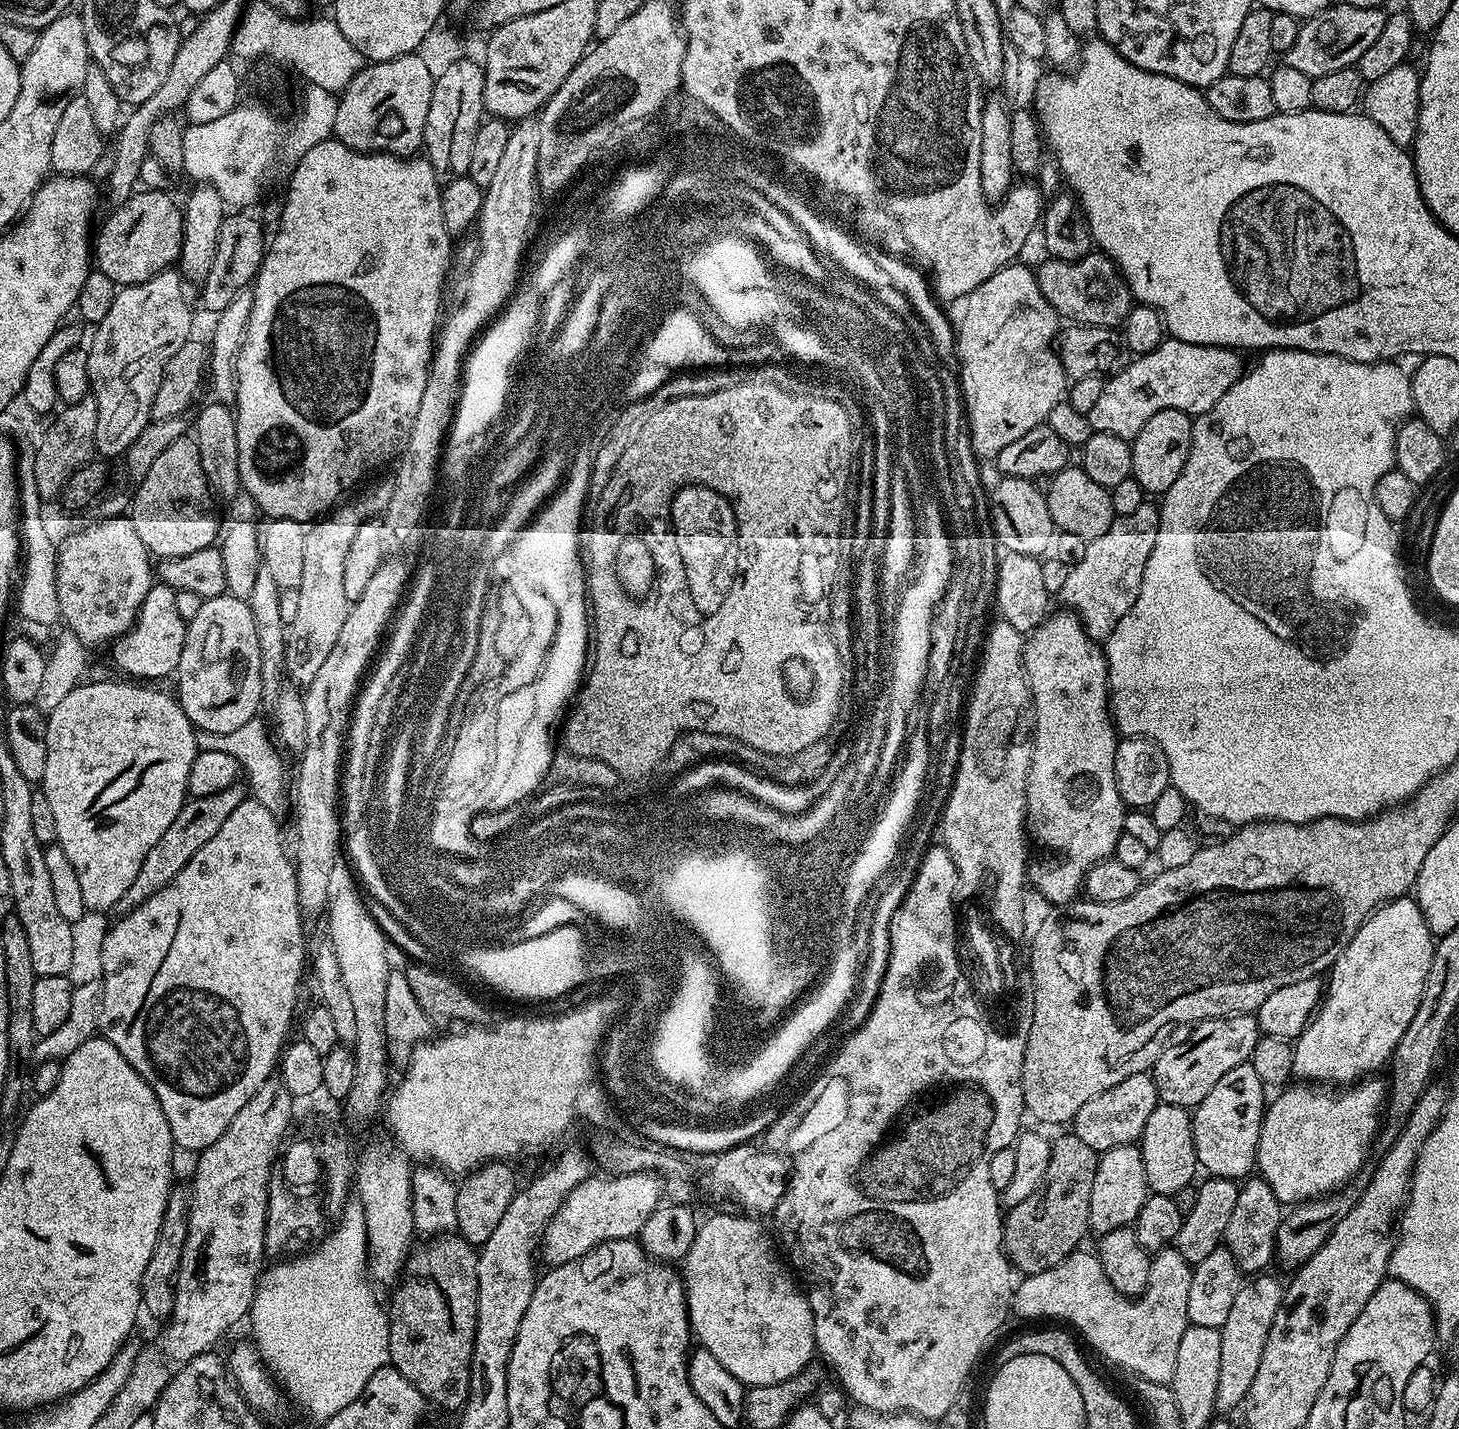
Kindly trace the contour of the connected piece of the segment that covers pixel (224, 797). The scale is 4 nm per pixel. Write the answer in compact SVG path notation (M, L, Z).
M233 786L220 790L218 794L194 796L184 803L182 810L178 810L178 818L174 818L174 822L170 822L166 834L162 834L162 838L158 838L158 842L154 842L154 850L150 850L150 854L146 854L146 859L138 869L138 878L134 878L134 882L130 882L130 890L126 890L126 894L122 894L122 898L118 898L114 909L117 917L124 917L128 912L142 906L142 902L146 902L146 898L158 894L158 890L162 890L162 886L174 882L174 878L178 878L178 874L182 874L182 866L186 866L186 862L190 862L190 858L194 858L194 854L198 854L198 850L202 850L202 846L206 846L206 842L210 842L210 838L214 838L214 834L218 834L218 830L222 830L226 818L230 818L230 814L234 814L234 810L238 810L240 803L245 800L246 792L243 787L241 788Z

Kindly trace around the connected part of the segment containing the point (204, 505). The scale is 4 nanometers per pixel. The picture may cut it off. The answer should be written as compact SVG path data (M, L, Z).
M195 439L170 442L135 488L136 497L133 495L130 500L130 519L134 530L138 530L138 538L142 538L153 557L182 558L217 543L222 523L216 517L217 501L202 470Z

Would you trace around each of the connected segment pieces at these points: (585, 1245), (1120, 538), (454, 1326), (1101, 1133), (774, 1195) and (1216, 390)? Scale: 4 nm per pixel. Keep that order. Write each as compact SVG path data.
M655 1172L598 1176L583 1180L572 1189L554 1218L544 1227L542 1260L545 1265L583 1260L591 1248L597 1248L602 1242L635 1237L652 1212L662 1204L662 1180Z
M1145 502L1134 514L1115 517L1106 534L1098 534L1083 545L1080 561L1071 565L1064 576L1060 596L1067 607L1079 616L1084 629L1097 642L1107 641L1108 636L1122 622L1126 610L1134 606L1138 590L1142 590L1142 574L1150 562L1150 550L1158 538L1160 525L1159 507Z
M437 1234L424 1245L413 1247L408 1261L404 1264L404 1271L398 1281L396 1293L392 1296L392 1305L387 1305L388 1313L388 1359L391 1367L397 1368L411 1384L424 1396L425 1401L437 1404L440 1408L459 1410L468 1401L468 1387L470 1386L470 1366L472 1365L472 1351L474 1350L474 1334L476 1333L476 1311L478 1310L478 1252L473 1245L466 1243L459 1234Z
M1148 1072L1130 1074L1118 1086L1110 1086L1110 1090L1102 1090L1098 1098L1090 1098L1082 1110L1072 1120L1071 1131L1086 1146L1090 1146L1098 1154L1110 1150L1114 1146L1136 1144L1141 1134L1146 1130L1146 1121L1154 1114L1158 1103L1155 1079Z
M739 1144L719 1153L708 1176L708 1190L716 1198L726 1198L747 1213L763 1216L775 1213L777 1202L787 1188L790 1166L787 1159L777 1151L760 1150L756 1144Z
M1166 338L1158 350L1129 359L1123 370L1111 373L1104 380L1102 394L1086 413L1092 431L1114 434L1131 442L1158 410L1182 410L1193 418L1201 416L1244 375L1246 363L1240 356L1243 355L1235 348Z

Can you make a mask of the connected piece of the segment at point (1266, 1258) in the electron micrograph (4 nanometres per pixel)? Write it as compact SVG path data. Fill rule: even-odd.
M1245 1179L1239 1185L1239 1190L1238 1202L1234 1202L1234 1210L1230 1210L1230 1222L1226 1222L1224 1244L1230 1254L1234 1254L1241 1273L1260 1274L1267 1269L1264 1267L1268 1263L1273 1263L1276 1254L1276 1235L1282 1219L1282 1205L1276 1199L1274 1190L1270 1190L1270 1186L1262 1179Z

